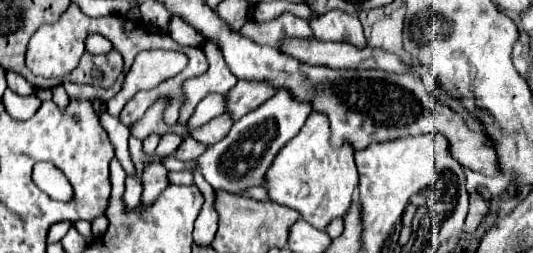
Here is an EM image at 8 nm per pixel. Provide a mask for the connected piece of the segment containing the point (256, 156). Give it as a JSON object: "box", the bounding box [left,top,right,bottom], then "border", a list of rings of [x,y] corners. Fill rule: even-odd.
{"box":[196,88,312,194],"border":[[[278,88],[270,100],[266,100],[260,108],[248,112],[244,118],[236,120],[232,130],[220,142],[212,144],[200,156],[200,160],[196,160],[202,176],[212,188],[230,194],[242,194],[248,188],[262,186],[276,154],[304,126],[310,112],[312,106],[308,106],[308,102],[298,100],[296,96],[292,96],[292,92],[284,88]]]}

